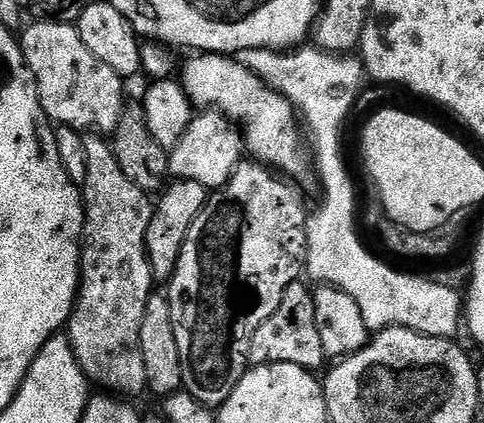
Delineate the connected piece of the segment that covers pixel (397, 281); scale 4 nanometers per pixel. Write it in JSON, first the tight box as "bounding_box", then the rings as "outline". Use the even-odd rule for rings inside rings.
{"bounding_box":[240,48,464,338],"outline":[[[291,48],[285,52],[243,50],[240,55],[244,68],[294,105],[312,147],[313,165],[314,162],[318,165],[318,178],[322,181],[322,207],[315,214],[313,211],[306,223],[305,273],[311,274],[315,283],[348,292],[348,296],[360,304],[360,316],[364,316],[364,324],[368,324],[371,331],[385,330],[387,326],[403,326],[428,336],[454,338],[464,322],[463,295],[452,288],[444,288],[444,284],[436,284],[433,277],[417,278],[414,274],[401,274],[385,266],[366,251],[365,244],[354,231],[354,186],[342,163],[342,121],[349,116],[362,90],[364,67],[361,61],[346,54],[306,49]]]}

